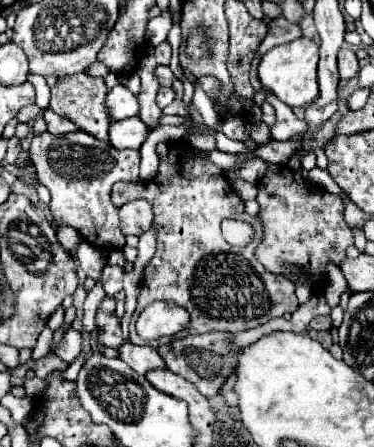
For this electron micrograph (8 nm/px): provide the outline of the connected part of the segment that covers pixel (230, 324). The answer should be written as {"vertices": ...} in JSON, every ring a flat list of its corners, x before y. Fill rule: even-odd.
{"vertices":[[189,145,171,147,169,157,161,161,157,175,151,181,117,183,113,187,115,205,125,205,143,197,153,205,155,211,153,227,157,229,157,251,143,271,137,309,131,317,129,339,135,345,159,347,173,341,173,337,177,339,211,331,245,331,275,317,283,317,285,313,293,313,299,307,295,297,295,283,289,277,267,271,255,259,255,247,261,241,259,217,245,213,243,201,233,191,233,185,225,179,223,169,197,161,191,155,193,149],[223,219,239,219,249,223,257,231,255,239,245,247,229,245,221,235],[153,301,185,307,191,317,189,327,171,337,159,337,153,341,139,337,135,321]]}

